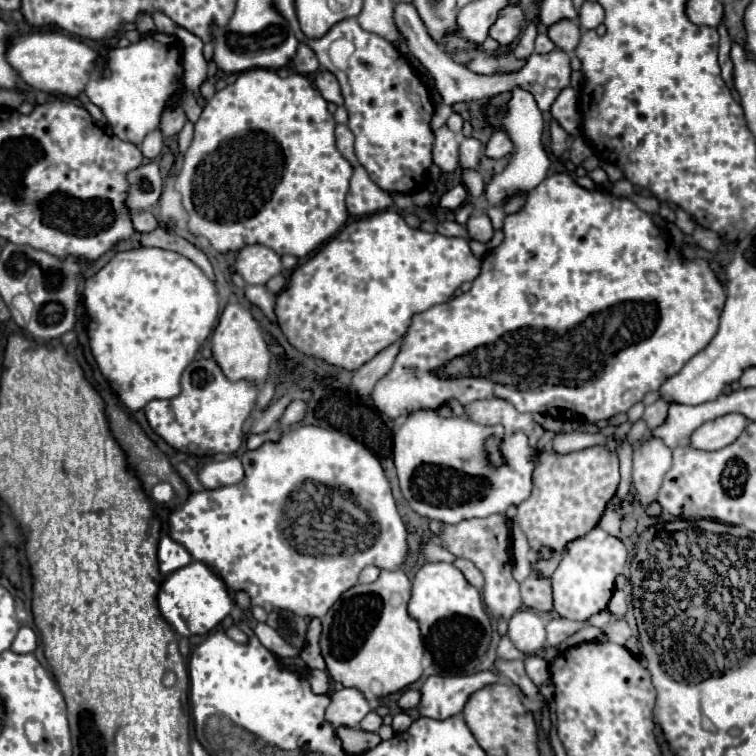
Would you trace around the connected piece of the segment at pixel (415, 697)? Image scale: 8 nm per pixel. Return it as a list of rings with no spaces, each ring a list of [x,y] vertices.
[[[407,690],[407,692],[403,692],[403,696],[399,698],[399,706],[401,706],[403,710],[415,708],[419,702],[421,702],[421,692],[419,692],[419,690]]]

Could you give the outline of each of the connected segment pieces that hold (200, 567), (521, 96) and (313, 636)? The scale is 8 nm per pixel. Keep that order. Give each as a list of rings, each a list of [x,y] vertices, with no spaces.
[[[193,560],[189,566],[169,574],[159,592],[159,610],[163,618],[181,636],[207,634],[213,630],[233,608],[233,598],[225,582],[203,562]]]
[[[513,90],[511,92],[511,100],[505,108],[505,112],[499,116],[503,126],[507,128],[509,138],[515,144],[513,150],[513,158],[509,162],[509,166],[491,178],[491,182],[485,188],[485,196],[493,206],[501,206],[503,198],[507,198],[513,192],[531,192],[545,176],[549,170],[549,156],[541,146],[541,132],[543,132],[543,118],[541,118],[541,110],[537,108],[537,104],[533,102],[533,96],[525,90]]]
[[[313,618],[309,624],[309,630],[307,630],[307,644],[299,656],[309,668],[325,670],[325,662],[323,662],[321,650],[319,650],[319,636],[321,636],[321,622],[319,622],[319,618]]]

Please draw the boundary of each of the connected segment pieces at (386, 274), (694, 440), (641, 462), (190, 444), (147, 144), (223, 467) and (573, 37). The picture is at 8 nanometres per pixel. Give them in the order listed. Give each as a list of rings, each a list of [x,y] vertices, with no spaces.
[[[383,210],[349,222],[305,264],[297,266],[287,288],[277,296],[275,314],[289,344],[297,350],[337,368],[357,370],[381,350],[403,338],[415,314],[447,302],[463,282],[473,282],[479,270],[481,260],[473,256],[467,240],[411,228],[401,214]]]
[[[725,414],[701,424],[689,438],[689,444],[699,450],[721,450],[733,444],[741,436],[745,426],[747,418],[743,414]]]
[[[649,438],[633,452],[633,488],[643,508],[657,502],[657,494],[669,466],[671,450],[659,438]]]
[[[197,358],[183,372],[181,394],[175,398],[169,398],[169,400],[151,400],[145,406],[145,416],[147,416],[153,432],[157,432],[169,446],[173,446],[179,452],[185,452],[191,456],[213,456],[217,452],[235,454],[245,440],[243,424],[255,410],[257,396],[259,396],[259,388],[255,382],[251,382],[251,380],[231,382],[213,358]]]
[[[157,128],[145,136],[145,140],[141,142],[141,152],[145,158],[155,160],[161,154],[161,150],[163,150],[163,132]]]
[[[231,456],[223,462],[209,462],[199,470],[199,480],[205,488],[213,490],[213,488],[221,488],[221,486],[229,486],[229,484],[237,484],[245,478],[245,470],[243,464],[237,456]]]
[[[561,20],[549,28],[547,36],[555,42],[559,50],[573,52],[581,40],[581,30],[573,20]]]

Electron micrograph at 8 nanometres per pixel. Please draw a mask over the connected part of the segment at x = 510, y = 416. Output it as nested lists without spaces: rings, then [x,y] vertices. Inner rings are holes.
[[[489,398],[489,400],[473,402],[473,404],[465,406],[465,416],[473,418],[473,422],[481,422],[481,424],[503,424],[505,434],[525,430],[533,444],[537,444],[537,440],[545,432],[539,424],[533,422],[531,414],[517,412],[509,402],[505,402],[501,398]]]

